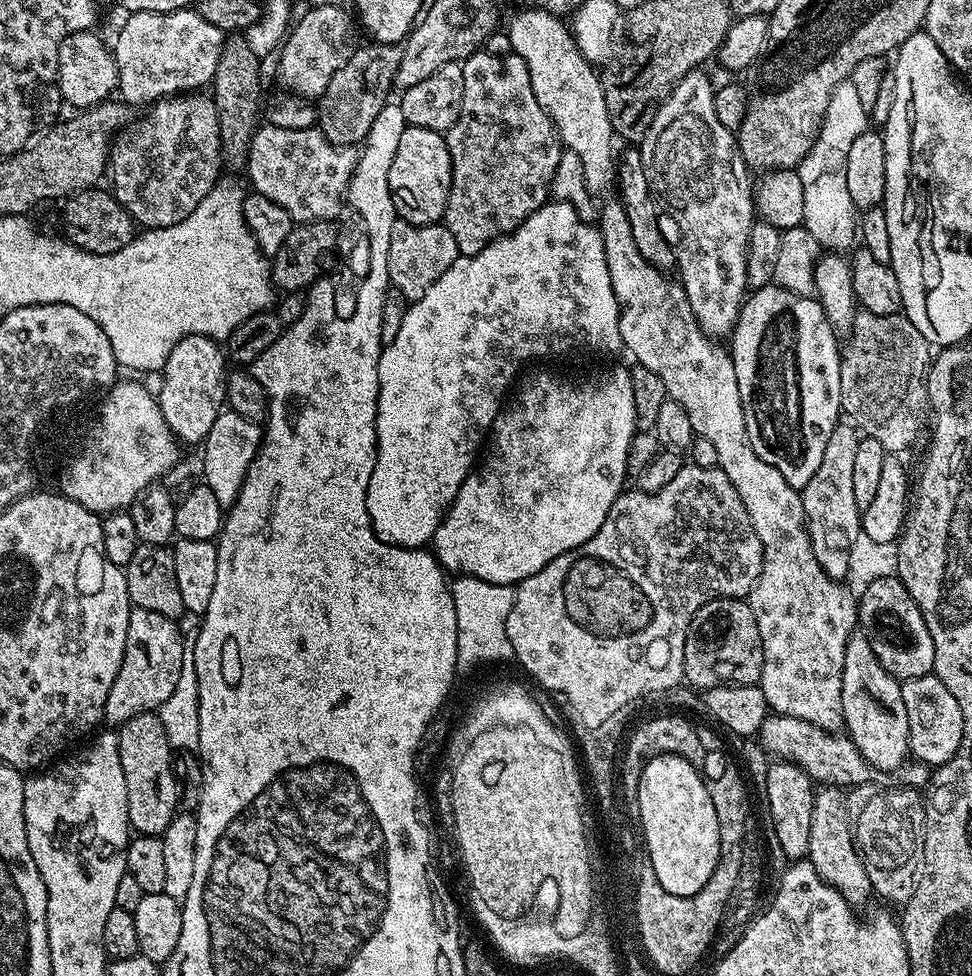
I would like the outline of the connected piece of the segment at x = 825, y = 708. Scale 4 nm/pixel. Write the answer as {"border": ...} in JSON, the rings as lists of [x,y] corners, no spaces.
{"border":[[[612,198],[612,200],[606,201],[604,205],[602,203],[599,205],[598,227],[606,250],[606,266],[610,270],[610,286],[614,290],[614,298],[620,307],[620,338],[623,347],[632,351],[632,356],[636,359],[635,363],[639,367],[650,370],[653,374],[658,374],[658,378],[662,378],[662,386],[666,386],[668,399],[678,406],[682,406],[682,410],[686,412],[686,418],[690,418],[693,433],[696,436],[707,438],[714,445],[716,453],[718,453],[720,469],[724,471],[726,478],[730,478],[734,490],[738,490],[738,494],[742,498],[742,506],[746,506],[746,514],[758,534],[758,542],[762,542],[762,570],[746,597],[750,610],[754,610],[754,622],[758,622],[758,634],[762,634],[764,665],[762,666],[758,687],[762,690],[762,694],[772,712],[780,712],[783,716],[802,718],[802,722],[810,722],[814,726],[833,734],[839,733],[844,728],[842,670],[846,662],[846,642],[858,628],[857,597],[854,592],[852,596],[851,590],[846,586],[847,583],[830,579],[826,574],[826,570],[822,570],[822,566],[818,566],[818,558],[814,558],[814,550],[810,546],[808,524],[804,521],[804,497],[801,489],[790,486],[790,482],[786,482],[786,478],[782,478],[782,474],[778,474],[778,470],[774,470],[774,466],[770,466],[770,462],[762,462],[762,458],[758,458],[758,454],[754,454],[754,446],[750,446],[750,434],[746,434],[746,414],[742,410],[742,394],[738,394],[738,378],[734,378],[734,362],[729,351],[725,347],[724,349],[719,348],[716,345],[719,343],[713,337],[704,333],[698,326],[698,322],[694,318],[694,310],[690,310],[690,302],[684,296],[684,285],[675,279],[672,279],[673,281],[667,280],[664,277],[667,275],[661,269],[656,268],[650,262],[646,262],[646,258],[642,258],[642,254],[638,254],[638,246],[634,246],[634,234],[630,234],[630,222],[626,219],[626,210],[618,198]]]}

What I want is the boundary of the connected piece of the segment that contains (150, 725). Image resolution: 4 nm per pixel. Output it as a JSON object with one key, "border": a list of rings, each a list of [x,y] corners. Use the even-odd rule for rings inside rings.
{"border":[[[143,712],[119,725],[118,750],[122,758],[122,774],[126,774],[128,823],[133,833],[141,836],[163,836],[166,826],[178,811],[178,789],[172,757],[174,749],[156,712]]]}

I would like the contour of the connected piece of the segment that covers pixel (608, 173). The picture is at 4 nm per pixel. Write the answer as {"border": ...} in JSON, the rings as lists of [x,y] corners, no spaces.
{"border":[[[520,8],[506,25],[506,31],[513,53],[520,56],[522,62],[526,62],[526,70],[530,70],[530,86],[534,86],[538,106],[552,119],[561,145],[578,154],[588,193],[600,198],[611,188],[613,191],[618,180],[618,160],[615,155],[612,157],[614,133],[606,110],[604,84],[596,77],[597,69],[578,50],[565,21],[563,24],[560,20],[563,19],[555,12]]]}

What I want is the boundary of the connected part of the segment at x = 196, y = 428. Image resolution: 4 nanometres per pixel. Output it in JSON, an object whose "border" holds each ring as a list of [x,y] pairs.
{"border":[[[187,336],[178,342],[178,346],[174,346],[174,350],[170,350],[170,358],[166,358],[162,369],[164,381],[158,399],[162,418],[166,418],[166,426],[181,445],[203,445],[206,434],[210,434],[210,426],[214,426],[214,418],[225,411],[224,364],[225,349],[209,336]]]}

